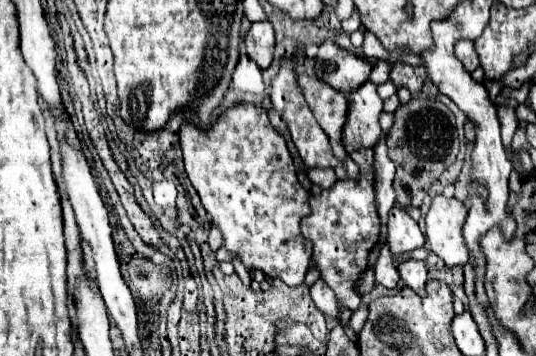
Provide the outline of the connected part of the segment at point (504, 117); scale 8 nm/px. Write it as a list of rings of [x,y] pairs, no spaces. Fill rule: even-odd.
[[[497,109],[501,122],[501,137],[506,148],[511,148],[511,142],[519,126],[519,120],[515,109]]]

